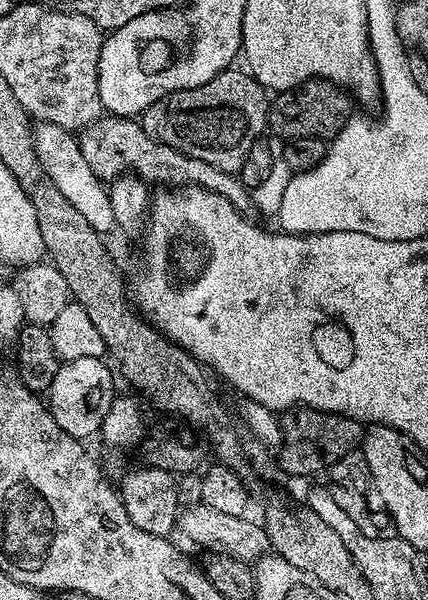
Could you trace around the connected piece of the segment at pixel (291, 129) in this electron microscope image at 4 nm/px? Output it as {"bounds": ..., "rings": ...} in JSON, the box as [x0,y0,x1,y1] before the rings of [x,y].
{"bounds":[268,79,352,141],"rings":[[[306,79],[299,87],[277,92],[268,103],[268,127],[282,138],[293,139],[318,138],[325,141],[335,139],[352,118],[351,92],[326,79]]]}

